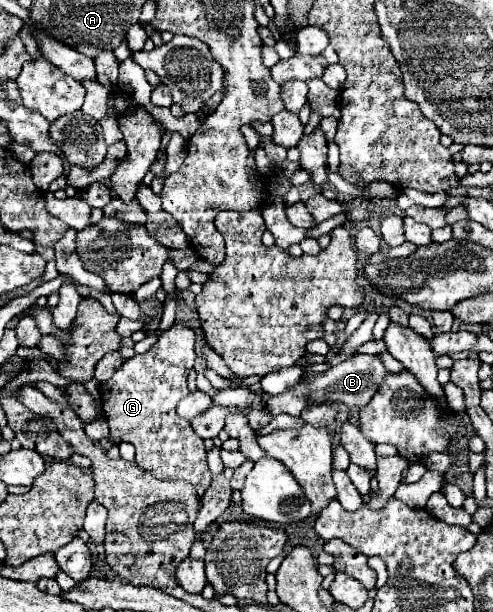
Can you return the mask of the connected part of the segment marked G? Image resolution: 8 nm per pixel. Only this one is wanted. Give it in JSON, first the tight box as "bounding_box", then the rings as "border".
{"bounding_box":[100,323,212,499],"border":[[[174,323],[170,329],[162,331],[152,349],[144,355],[134,355],[128,359],[110,381],[100,385],[102,393],[102,413],[110,425],[110,437],[120,437],[126,443],[136,447],[136,463],[156,475],[156,479],[184,479],[194,485],[198,499],[210,487],[212,473],[206,463],[206,449],[202,439],[192,431],[186,419],[180,419],[176,413],[176,403],[188,393],[186,375],[194,367],[194,329]]]}

